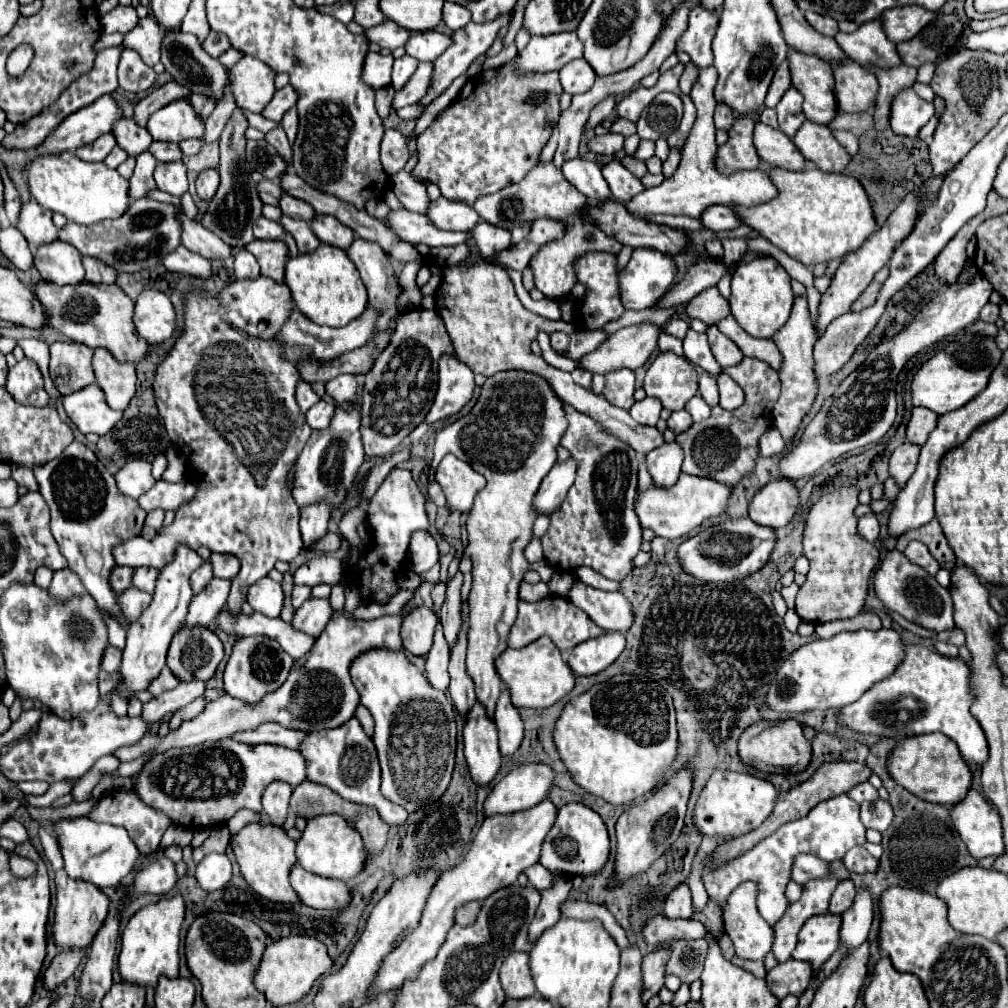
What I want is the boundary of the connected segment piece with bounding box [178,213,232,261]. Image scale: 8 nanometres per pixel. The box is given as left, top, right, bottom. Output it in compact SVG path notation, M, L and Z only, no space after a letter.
M180 213L178 219L182 223L180 241L186 249L206 257L208 261L226 261L230 257L232 247L216 237L210 229L206 229L200 221L192 221L184 213Z

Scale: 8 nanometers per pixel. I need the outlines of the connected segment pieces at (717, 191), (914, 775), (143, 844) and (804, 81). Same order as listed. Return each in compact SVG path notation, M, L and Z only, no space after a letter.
M698 67L698 81L692 87L692 101L698 109L698 117L696 123L692 127L692 137L688 139L688 145L684 147L684 157L676 169L676 173L668 179L664 179L658 187L650 187L644 189L642 193L638 193L636 197L632 197L626 203L626 209L630 215L646 219L648 215L688 215L688 217L700 217L702 211L708 205L760 205L770 201L772 197L776 197L776 187L772 187L772 183L768 181L768 173L764 169L758 171L746 171L746 173L732 173L730 177L722 177L714 165L712 159L716 155L716 127L712 121L714 115L714 107L716 107L716 99L714 99L714 85L716 85L718 77L716 77L716 67Z
M942 733L906 737L906 741L900 741L900 745L892 751L888 771L912 795L946 807L954 807L956 803L960 803L972 785L972 771L968 763L960 757L956 743Z
M110 791L110 795L102 797L98 807L88 817L94 821L124 825L142 855L148 855L158 847L166 827L170 825L164 813L148 809L134 791Z
M790 51L788 61L792 61L792 85L804 95L806 119L828 125L838 113L832 67L816 57L806 57L796 51Z

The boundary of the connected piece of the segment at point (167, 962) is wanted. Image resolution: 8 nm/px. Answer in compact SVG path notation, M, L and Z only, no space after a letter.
M174 893L170 897L160 899L154 905L142 907L126 925L122 931L122 945L118 955L118 969L126 983L138 983L138 985L156 985L160 975L166 977L178 977L180 969L180 929L184 923L186 905L180 893Z

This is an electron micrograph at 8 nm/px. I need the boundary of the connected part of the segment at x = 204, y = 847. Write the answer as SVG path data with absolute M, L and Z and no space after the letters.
M216 827L210 831L210 837L200 845L200 847L192 847L192 857L194 861L202 861L208 853L212 851L218 851L218 853L224 853L226 845L230 841L230 833L228 833L228 827Z

